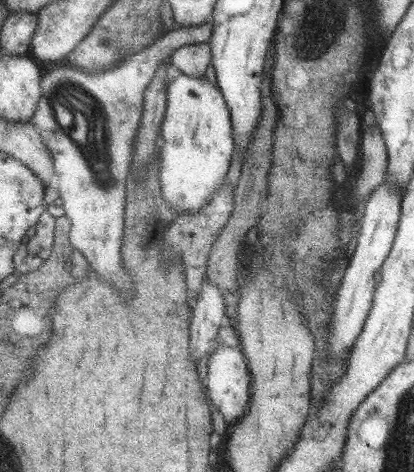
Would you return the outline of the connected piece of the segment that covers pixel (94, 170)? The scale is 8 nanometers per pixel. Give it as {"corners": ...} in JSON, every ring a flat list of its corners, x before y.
{"corners":[[210,21,198,26,176,27,161,35,152,45,132,54,102,74,88,74,74,66,63,65,48,70,40,79,41,95,29,121,40,135,52,159,53,185,59,194,57,203,71,222,69,243,86,259,89,268,95,271,95,276,116,286,116,290,120,290,122,294,132,296,132,282,122,266,120,248,123,248,124,242,126,179,131,166,133,141,142,114,144,91,163,60,169,58,180,46,209,43,211,32]]}

